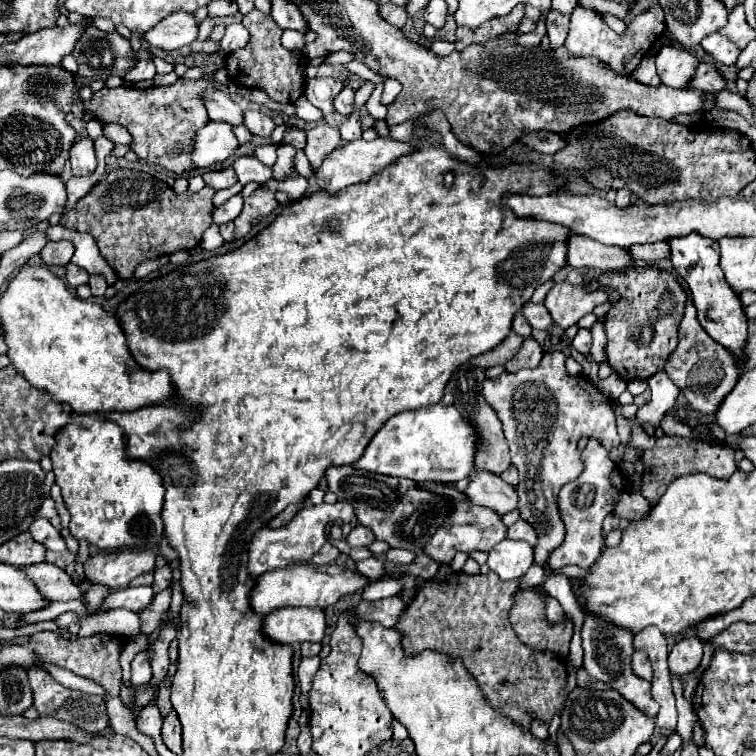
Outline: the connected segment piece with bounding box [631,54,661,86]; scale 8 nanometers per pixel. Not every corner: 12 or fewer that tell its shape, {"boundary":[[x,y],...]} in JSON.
{"boundary":[[645,56],[631,76],[647,86],[659,86],[655,58]]}

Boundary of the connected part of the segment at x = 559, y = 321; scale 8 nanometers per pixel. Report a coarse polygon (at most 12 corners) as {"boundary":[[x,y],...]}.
{"boundary":[[557,282],[545,308],[557,326],[569,328],[607,294],[585,284]]}

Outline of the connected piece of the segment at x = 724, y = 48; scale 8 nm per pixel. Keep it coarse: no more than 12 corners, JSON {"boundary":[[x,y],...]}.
{"boundary":[[719,32],[703,38],[701,46],[719,64],[735,64],[739,48]]}

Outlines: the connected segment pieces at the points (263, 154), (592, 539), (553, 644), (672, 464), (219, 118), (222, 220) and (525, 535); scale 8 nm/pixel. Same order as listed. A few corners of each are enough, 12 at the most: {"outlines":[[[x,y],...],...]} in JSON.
{"outlines":[[[277,146],[257,148],[257,156],[265,166],[277,160]],[[589,438],[585,470],[561,488],[565,542],[549,564],[589,568],[627,476]],[[519,590],[511,624],[519,640],[565,658],[573,622],[549,622],[545,596]],[[661,434],[643,452],[641,494],[657,504],[683,474],[729,478],[735,450]],[[207,90],[209,118],[231,126],[243,124],[243,110],[229,92]],[[235,194],[213,210],[215,224],[235,220],[243,210],[243,196]],[[521,518],[507,528],[509,540],[537,542],[531,524]]]}

